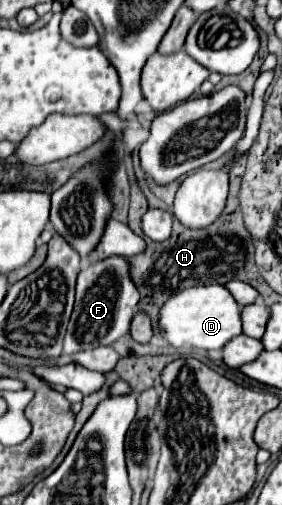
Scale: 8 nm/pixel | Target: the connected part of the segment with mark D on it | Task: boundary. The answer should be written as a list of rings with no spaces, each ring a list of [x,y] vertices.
[[[220,284],[193,286],[172,296],[160,310],[160,330],[164,338],[174,346],[180,348],[190,344],[200,350],[222,350],[228,340],[242,334],[240,324],[242,308],[236,304],[234,296]]]

